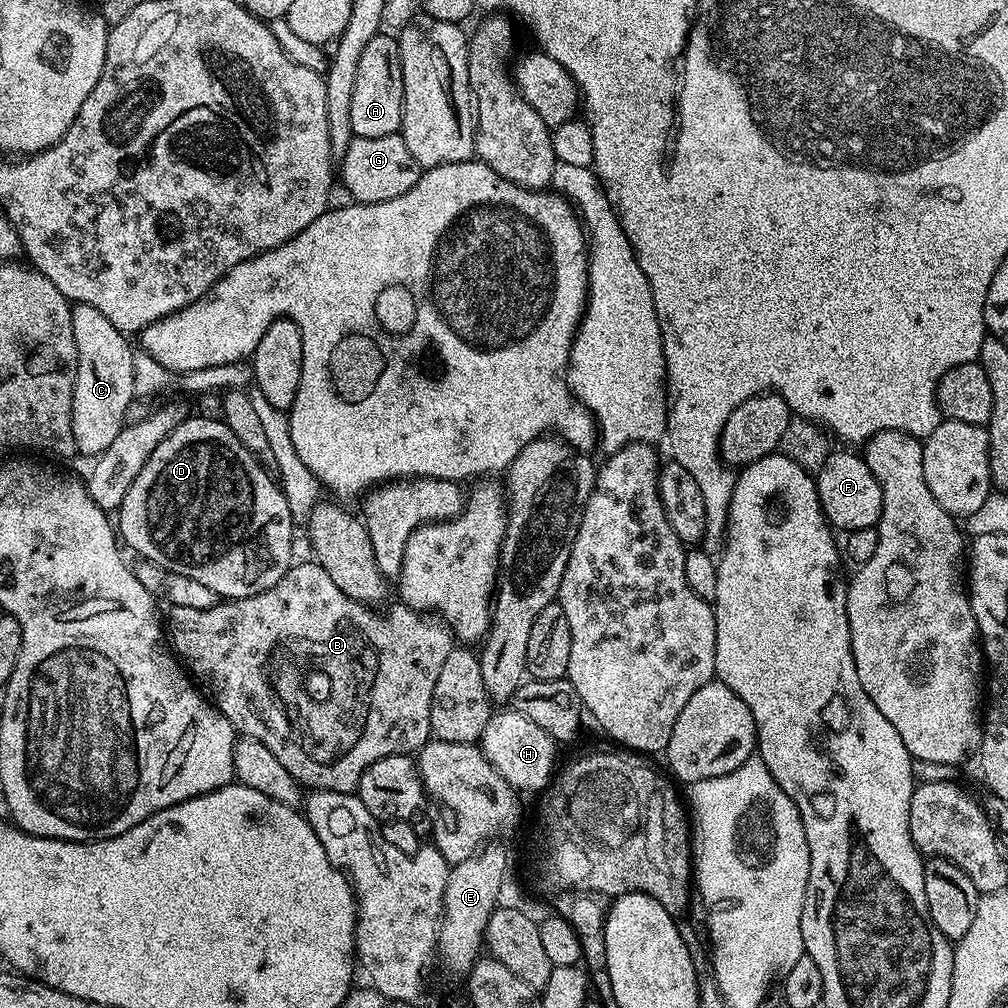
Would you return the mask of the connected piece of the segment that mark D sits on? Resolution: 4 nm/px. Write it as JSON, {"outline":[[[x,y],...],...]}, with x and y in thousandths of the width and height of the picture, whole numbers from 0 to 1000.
{"outline":[[[188,412],[149,450],[148,456],[125,487],[124,496],[121,497],[117,505],[117,511],[119,511],[119,520],[117,516],[118,535],[124,541],[127,539],[136,548],[134,550],[136,553],[152,556],[154,560],[161,562],[166,567],[176,567],[177,569],[185,569],[185,573],[193,573],[195,577],[200,577],[200,581],[212,585],[215,593],[239,595],[245,591],[256,589],[260,585],[268,585],[268,581],[272,581],[272,577],[276,577],[276,573],[280,573],[280,569],[284,569],[292,559],[292,553],[290,553],[292,521],[288,502],[284,498],[284,490],[278,485],[275,473],[269,467],[266,469],[261,463],[265,464],[253,448],[244,446],[244,442],[240,442],[240,438],[236,438],[236,435],[232,435],[232,427],[228,427],[221,416],[209,417],[206,413]]]}

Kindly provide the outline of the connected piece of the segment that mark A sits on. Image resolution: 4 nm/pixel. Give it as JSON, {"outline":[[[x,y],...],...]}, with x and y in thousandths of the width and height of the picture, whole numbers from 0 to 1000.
{"outline":[[[374,34],[363,42],[359,56],[355,58],[355,77],[351,77],[351,97],[347,97],[347,125],[350,135],[379,137],[391,135],[397,130],[401,112],[401,82],[397,42],[392,35]]]}

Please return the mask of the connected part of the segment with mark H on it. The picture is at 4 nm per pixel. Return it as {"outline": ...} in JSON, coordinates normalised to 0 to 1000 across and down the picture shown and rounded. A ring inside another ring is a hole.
{"outline":[[[507,704],[493,705],[484,713],[482,724],[476,729],[474,741],[480,746],[482,753],[492,761],[494,768],[498,768],[498,772],[502,772],[505,780],[516,788],[539,787],[548,777],[554,762],[553,735],[549,734],[546,728],[542,728],[538,720]]]}

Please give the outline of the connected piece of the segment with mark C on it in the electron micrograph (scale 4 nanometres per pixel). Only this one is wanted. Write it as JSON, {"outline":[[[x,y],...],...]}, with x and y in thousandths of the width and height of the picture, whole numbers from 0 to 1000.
{"outline":[[[77,302],[71,308],[71,322],[73,323],[73,339],[77,343],[77,363],[75,364],[75,382],[71,396],[71,426],[76,449],[81,453],[96,454],[101,451],[113,435],[122,427],[126,404],[135,393],[133,387],[132,342],[127,342],[128,334],[116,327],[100,310],[93,304]]]}

